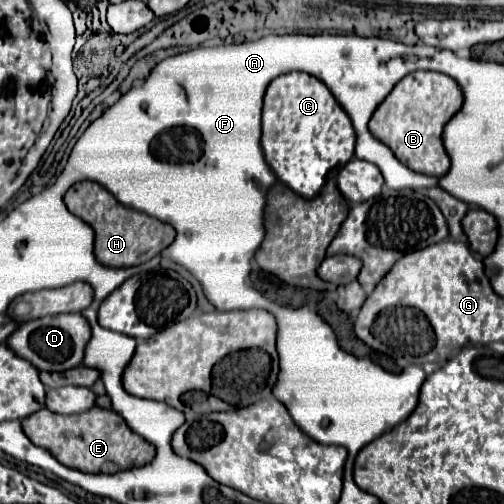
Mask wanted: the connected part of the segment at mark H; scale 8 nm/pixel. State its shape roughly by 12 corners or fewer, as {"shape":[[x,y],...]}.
{"shape":[[96,182],[64,196],[92,226],[104,266],[138,266],[168,248],[170,224],[122,206]]}

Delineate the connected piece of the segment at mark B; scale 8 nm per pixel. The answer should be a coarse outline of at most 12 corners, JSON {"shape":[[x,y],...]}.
{"shape":[[440,72],[404,76],[370,132],[408,168],[442,178],[444,126],[462,108]]}

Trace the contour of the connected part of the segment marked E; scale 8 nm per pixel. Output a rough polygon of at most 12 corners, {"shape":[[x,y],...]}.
{"shape":[[42,408],[22,428],[82,472],[146,466],[156,448],[118,412]]}

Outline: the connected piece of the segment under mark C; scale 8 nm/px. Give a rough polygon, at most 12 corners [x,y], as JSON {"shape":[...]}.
{"shape":[[318,78],[268,84],[264,158],[304,198],[354,156],[356,130]]}

